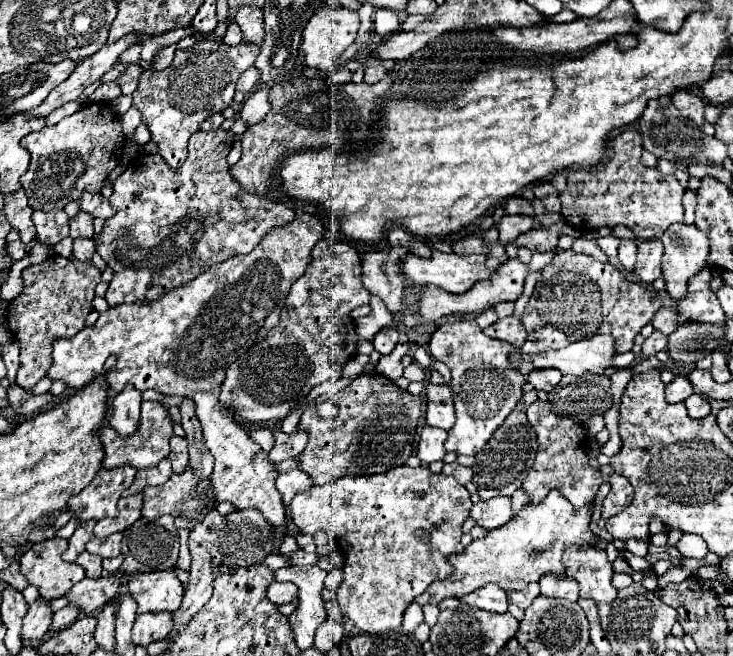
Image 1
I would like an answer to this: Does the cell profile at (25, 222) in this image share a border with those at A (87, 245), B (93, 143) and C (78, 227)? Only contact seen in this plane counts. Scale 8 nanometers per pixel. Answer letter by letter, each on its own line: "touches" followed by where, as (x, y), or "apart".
A: apart
B: touches (27, 199)
C: apart

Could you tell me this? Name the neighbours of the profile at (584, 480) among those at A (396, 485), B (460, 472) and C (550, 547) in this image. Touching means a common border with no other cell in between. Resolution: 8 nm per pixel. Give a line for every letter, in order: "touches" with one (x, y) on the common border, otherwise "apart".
A: apart
B: apart
C: touches (564, 496)

